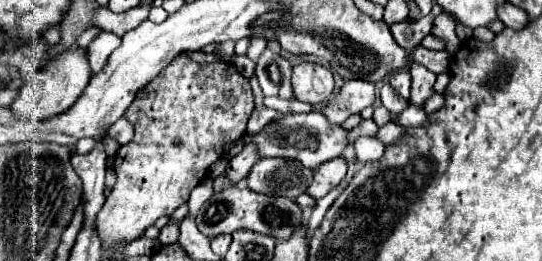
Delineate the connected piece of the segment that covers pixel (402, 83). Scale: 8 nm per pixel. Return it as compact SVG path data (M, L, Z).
M398 71L396 75L390 75L390 83L392 83L392 87L394 87L404 99L410 97L412 79L410 79L410 73L408 73L408 71Z

